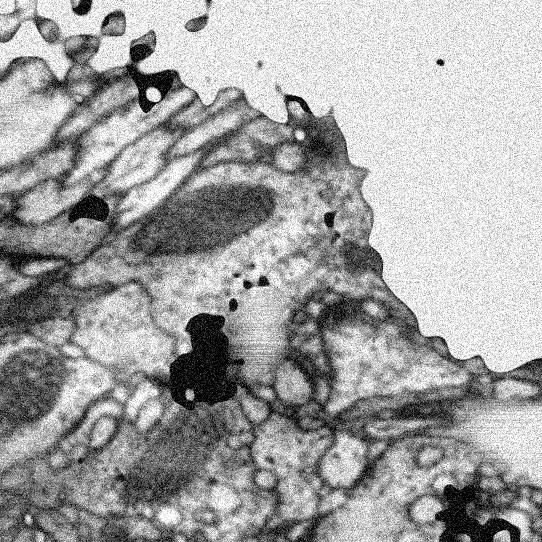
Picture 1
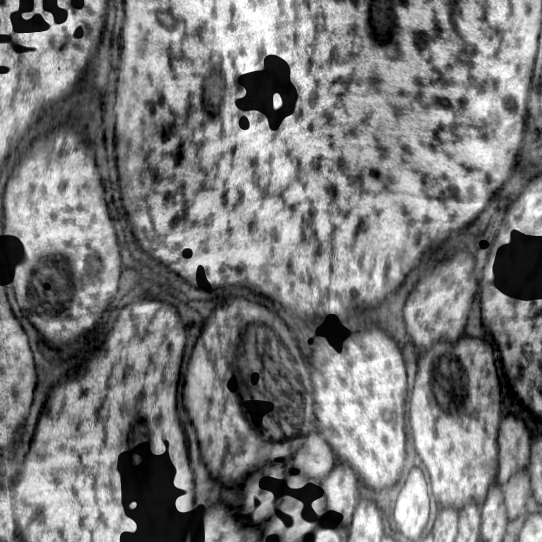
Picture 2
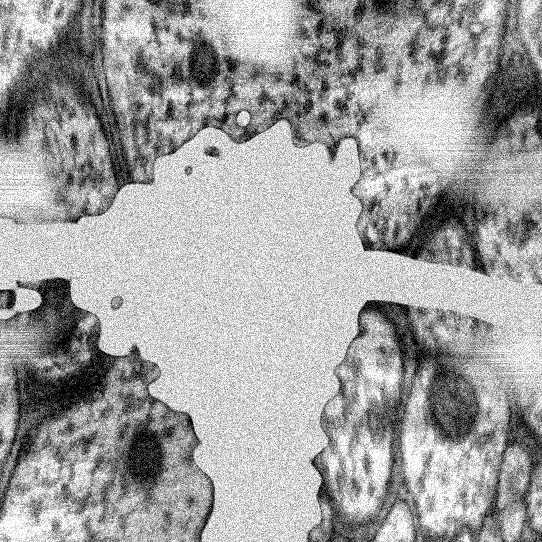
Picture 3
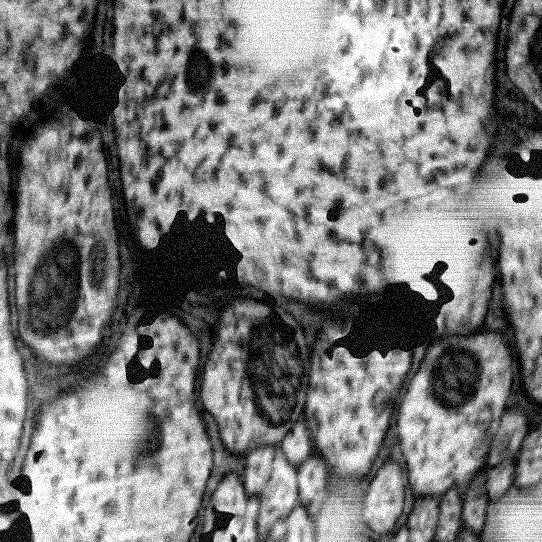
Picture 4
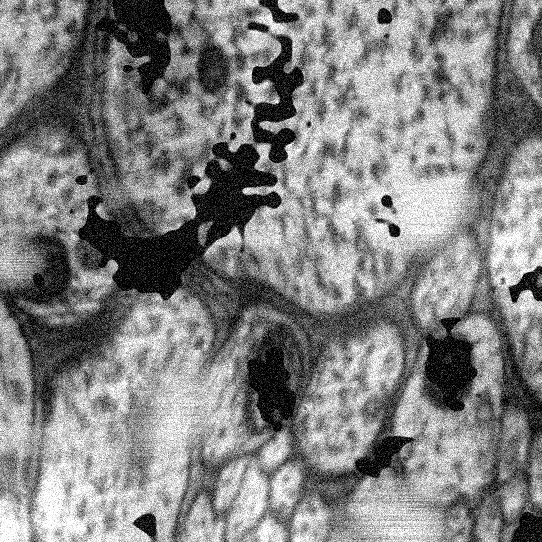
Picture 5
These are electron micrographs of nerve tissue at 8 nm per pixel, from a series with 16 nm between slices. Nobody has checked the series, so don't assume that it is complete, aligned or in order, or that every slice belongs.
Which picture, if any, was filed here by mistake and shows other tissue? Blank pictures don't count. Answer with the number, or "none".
1

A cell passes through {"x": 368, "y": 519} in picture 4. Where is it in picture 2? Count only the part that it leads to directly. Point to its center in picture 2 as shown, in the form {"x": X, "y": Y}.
{"x": 413, "y": 510}

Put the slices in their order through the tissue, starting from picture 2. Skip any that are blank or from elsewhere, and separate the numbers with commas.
2, 3, 5, 4

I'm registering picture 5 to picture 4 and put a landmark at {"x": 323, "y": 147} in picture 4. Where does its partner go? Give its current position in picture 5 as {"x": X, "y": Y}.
{"x": 329, "y": 125}

